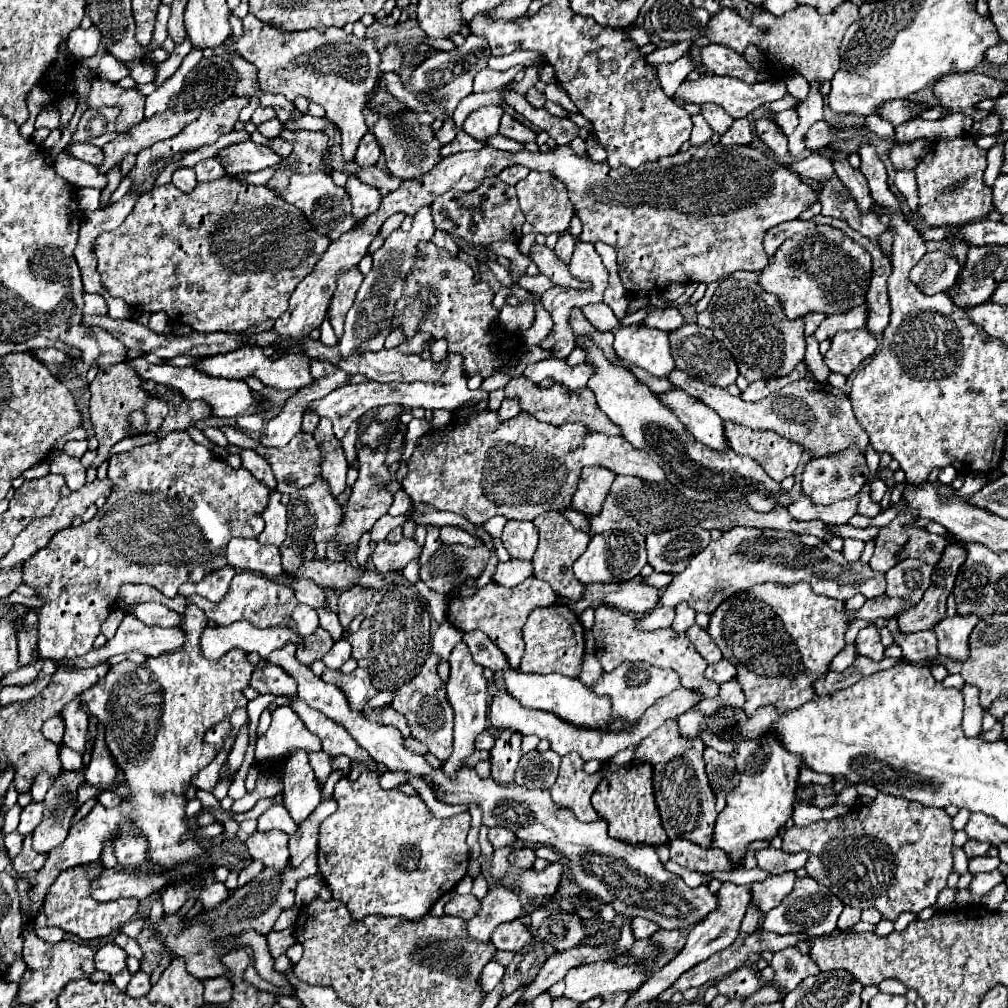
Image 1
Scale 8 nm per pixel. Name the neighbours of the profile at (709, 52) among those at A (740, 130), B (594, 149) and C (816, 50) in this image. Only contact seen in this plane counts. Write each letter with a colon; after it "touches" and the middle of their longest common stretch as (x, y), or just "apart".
A: apart
B: apart
C: touches (728, 46)

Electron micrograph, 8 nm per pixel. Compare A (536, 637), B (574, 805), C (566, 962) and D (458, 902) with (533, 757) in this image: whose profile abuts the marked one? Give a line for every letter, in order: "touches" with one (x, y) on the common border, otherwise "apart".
A: apart
B: touches (557, 773)
C: apart
D: apart

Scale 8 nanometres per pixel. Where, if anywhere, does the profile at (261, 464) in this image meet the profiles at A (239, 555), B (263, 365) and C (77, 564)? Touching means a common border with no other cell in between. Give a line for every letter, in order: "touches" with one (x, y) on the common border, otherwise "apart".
A: apart
B: apart
C: touches (256, 477)

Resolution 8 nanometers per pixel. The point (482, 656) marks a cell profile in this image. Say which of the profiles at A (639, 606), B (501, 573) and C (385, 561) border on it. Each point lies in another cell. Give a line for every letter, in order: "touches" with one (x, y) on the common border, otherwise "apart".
A: apart
B: apart
C: apart

